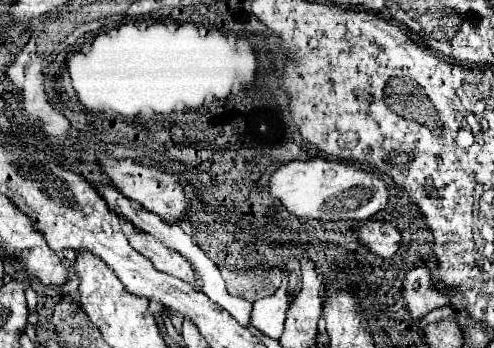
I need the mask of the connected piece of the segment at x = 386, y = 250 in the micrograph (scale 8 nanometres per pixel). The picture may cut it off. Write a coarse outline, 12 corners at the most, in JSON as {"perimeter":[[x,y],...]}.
{"perimeter":[[367,221],[353,229],[371,253],[389,259],[401,235],[389,223]]}

